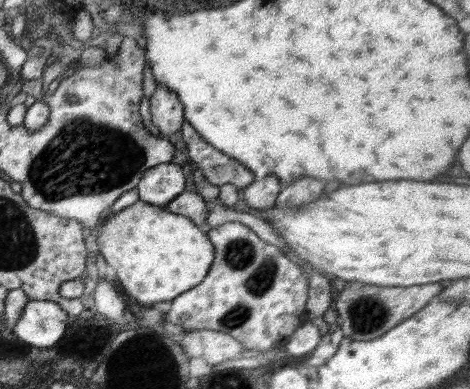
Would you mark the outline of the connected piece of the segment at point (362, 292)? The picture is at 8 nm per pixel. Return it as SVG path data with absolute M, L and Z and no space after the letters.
M346 281L344 290L337 293L334 303L340 321L340 330L346 338L352 340L369 341L378 338L423 309L432 298L437 297L443 290L440 282L408 287L380 286L380 288L376 288L375 284Z

